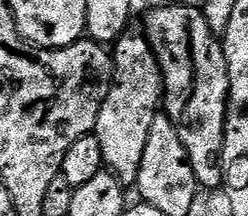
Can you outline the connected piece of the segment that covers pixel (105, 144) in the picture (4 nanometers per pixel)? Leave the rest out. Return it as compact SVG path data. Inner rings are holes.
M134 30L119 37L113 45L115 73L111 79L111 89L101 106L101 114L97 114L94 135L101 142L101 154L106 171L111 172L125 186L134 185L137 174L141 170L141 157L145 155L145 141L149 139L149 126L153 126L153 118L160 115L163 103L163 72L159 68L157 58L149 46L146 35L139 36Z

